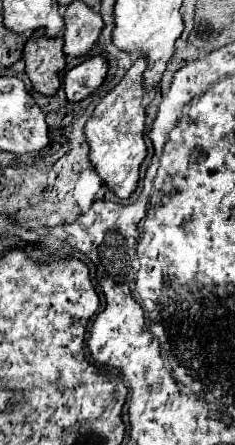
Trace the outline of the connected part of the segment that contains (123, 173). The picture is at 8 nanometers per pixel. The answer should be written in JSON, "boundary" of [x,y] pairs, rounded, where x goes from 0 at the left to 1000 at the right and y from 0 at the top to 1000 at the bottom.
{"boundary":[[[591,128],[532,164],[515,187],[413,231],[396,263],[379,263],[362,281],[362,308],[387,330],[379,357],[413,380],[413,389],[430,393],[438,411],[515,447],[540,447],[574,429],[600,366],[626,353],[617,326],[626,249],[609,240],[609,160],[617,160],[617,128]]]}

